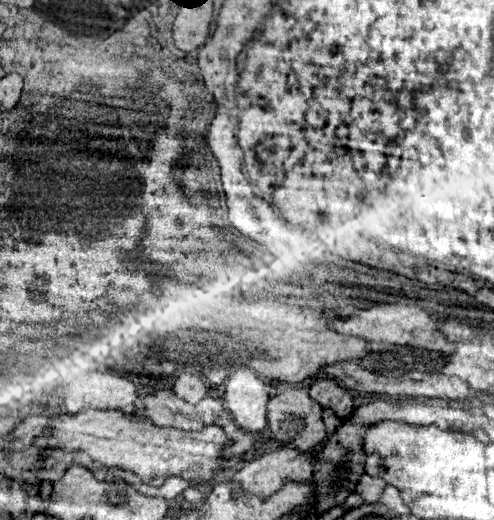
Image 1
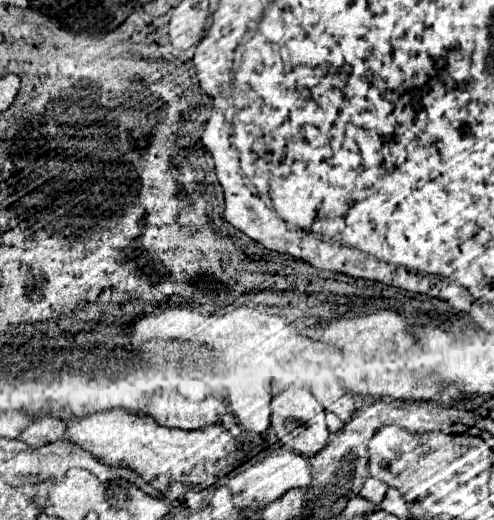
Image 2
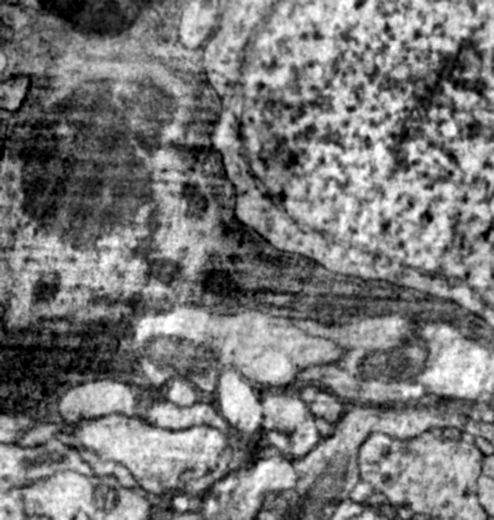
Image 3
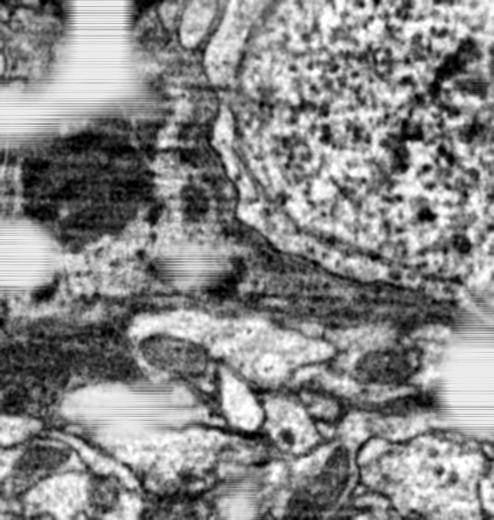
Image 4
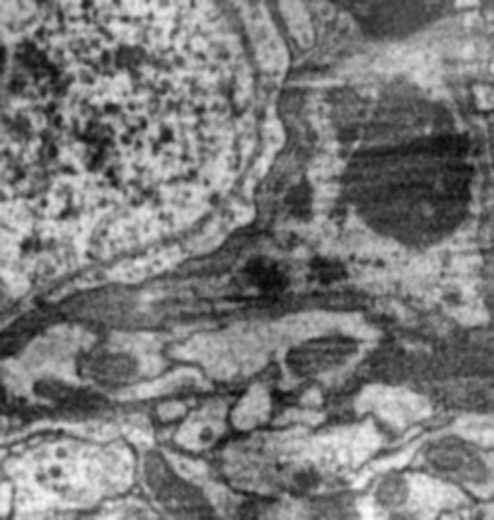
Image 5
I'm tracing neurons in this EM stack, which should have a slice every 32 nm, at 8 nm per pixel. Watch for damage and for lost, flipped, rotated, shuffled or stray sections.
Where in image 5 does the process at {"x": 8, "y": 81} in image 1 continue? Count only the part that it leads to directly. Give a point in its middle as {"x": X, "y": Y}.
{"x": 485, "y": 97}

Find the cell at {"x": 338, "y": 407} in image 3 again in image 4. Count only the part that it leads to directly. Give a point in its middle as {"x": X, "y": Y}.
{"x": 324, "y": 406}

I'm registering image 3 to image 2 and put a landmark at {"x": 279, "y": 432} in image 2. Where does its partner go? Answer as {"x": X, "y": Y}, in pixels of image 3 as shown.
{"x": 268, "y": 434}

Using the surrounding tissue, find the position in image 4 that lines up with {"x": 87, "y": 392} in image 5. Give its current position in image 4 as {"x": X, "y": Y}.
{"x": 406, "y": 392}

